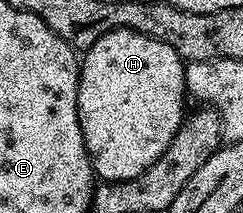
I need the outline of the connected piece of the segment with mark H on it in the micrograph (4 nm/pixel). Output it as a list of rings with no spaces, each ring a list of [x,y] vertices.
[[[117,28],[85,49],[78,74],[78,121],[95,177],[109,182],[131,180],[144,174],[144,170],[148,170],[148,166],[152,166],[173,142],[187,111],[186,100],[186,64],[172,46],[127,28]]]

